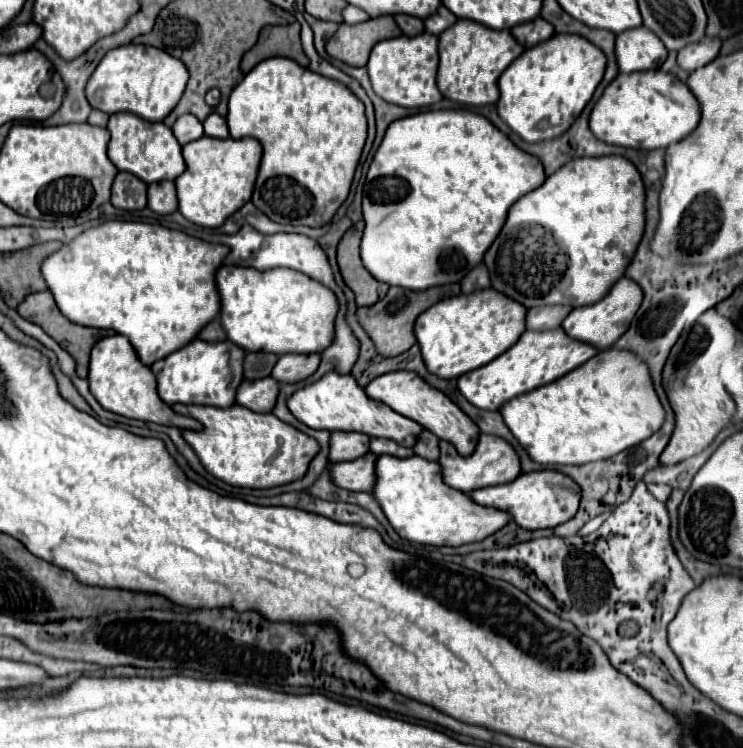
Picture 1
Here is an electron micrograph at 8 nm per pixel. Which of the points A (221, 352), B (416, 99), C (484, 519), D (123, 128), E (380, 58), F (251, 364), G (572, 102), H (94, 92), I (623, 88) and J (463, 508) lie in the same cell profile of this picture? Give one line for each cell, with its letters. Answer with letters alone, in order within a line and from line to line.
A
B E
C J
D
F
G
H
I

